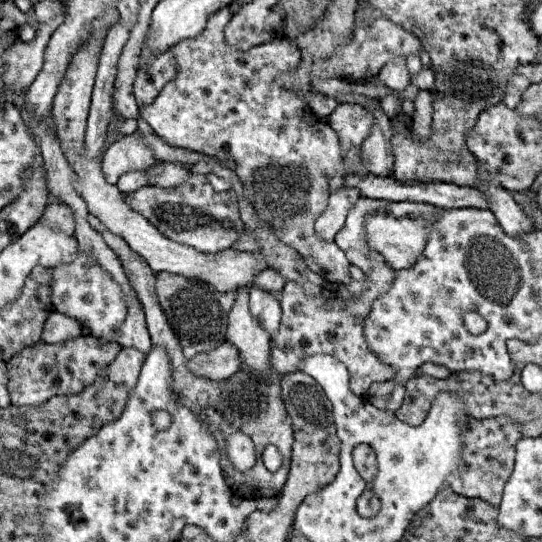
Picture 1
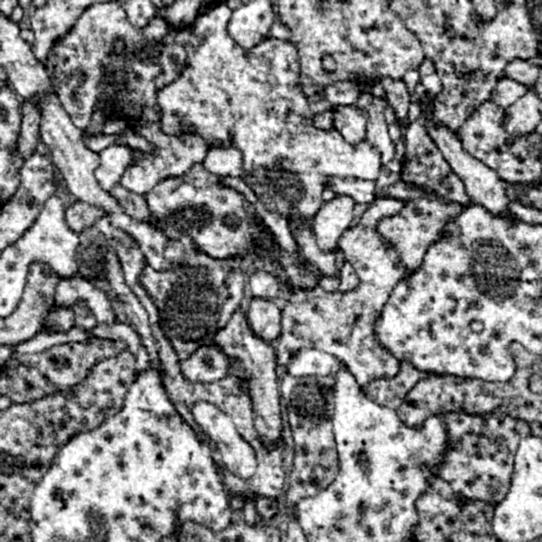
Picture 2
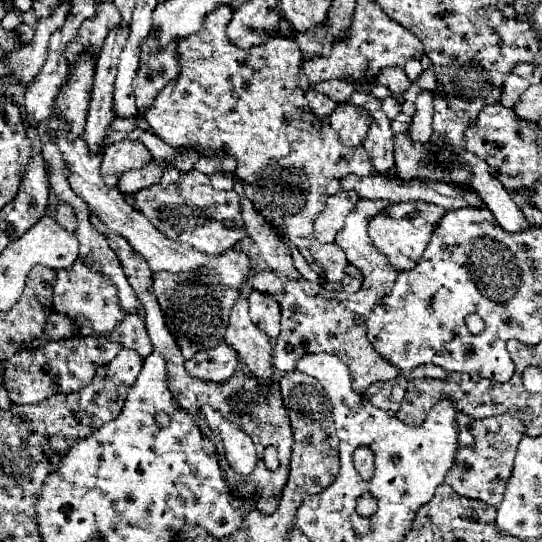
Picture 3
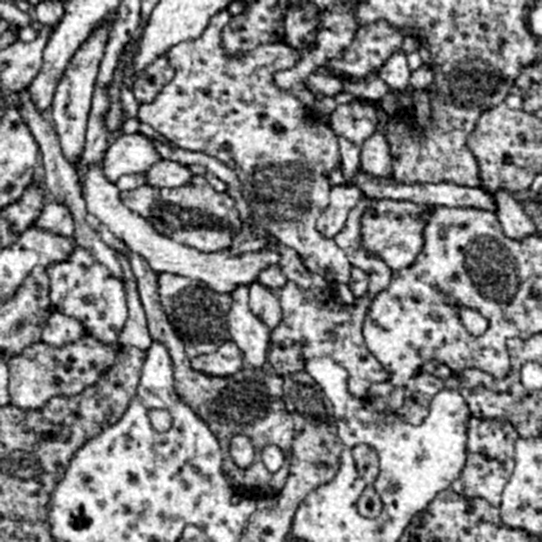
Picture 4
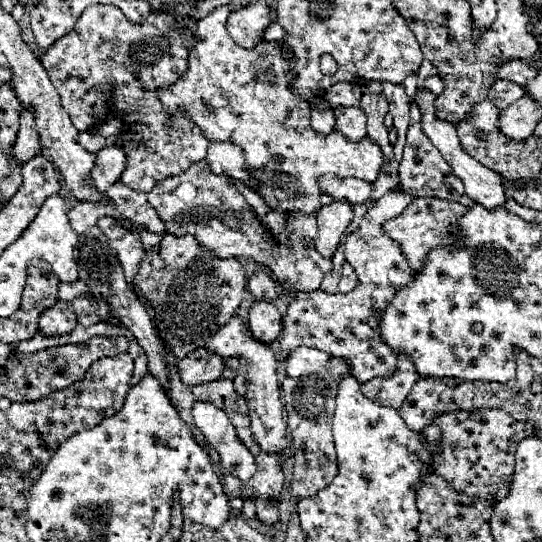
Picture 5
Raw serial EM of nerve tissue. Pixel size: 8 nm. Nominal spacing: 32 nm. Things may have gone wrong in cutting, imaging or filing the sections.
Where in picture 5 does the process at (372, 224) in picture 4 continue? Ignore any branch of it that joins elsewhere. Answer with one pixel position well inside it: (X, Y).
(429, 223)

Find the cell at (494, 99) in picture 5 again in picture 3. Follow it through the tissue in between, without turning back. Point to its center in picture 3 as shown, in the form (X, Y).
(516, 85)

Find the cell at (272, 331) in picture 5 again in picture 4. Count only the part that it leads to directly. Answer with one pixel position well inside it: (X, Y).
(263, 303)

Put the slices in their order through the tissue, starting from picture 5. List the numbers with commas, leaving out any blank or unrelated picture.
5, 2, 3, 1, 4

